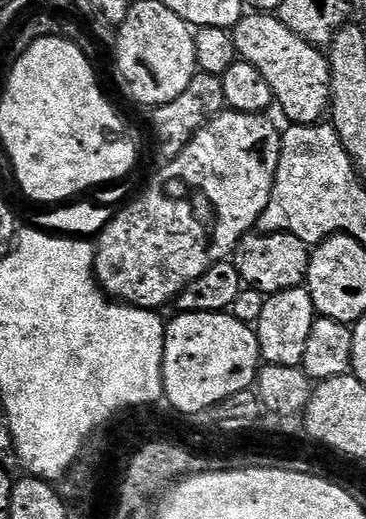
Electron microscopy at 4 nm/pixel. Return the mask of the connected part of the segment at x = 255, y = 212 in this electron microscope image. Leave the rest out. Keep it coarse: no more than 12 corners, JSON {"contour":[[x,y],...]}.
{"contour":[[229,109],[98,232],[111,300],[162,309],[264,213],[279,142]]}

